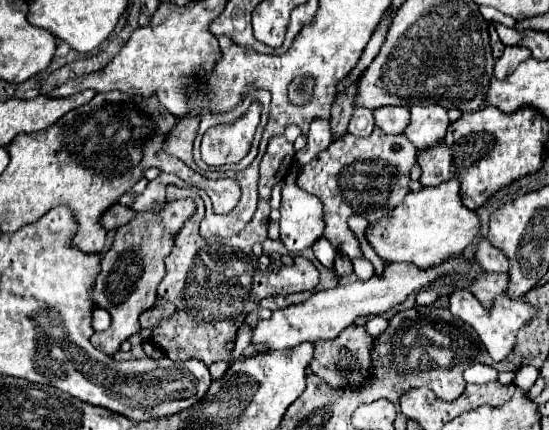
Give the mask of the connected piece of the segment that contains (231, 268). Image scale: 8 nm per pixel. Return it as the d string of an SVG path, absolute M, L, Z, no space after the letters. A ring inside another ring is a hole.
M275 136L269 140L267 152L261 160L257 212L255 212L253 220L249 222L249 226L239 236L229 238L229 240L213 238L213 242L203 242L203 238L199 236L199 225L205 215L203 200L190 189L179 188L172 184L167 187L168 202L189 197L196 206L193 218L189 218L183 224L183 228L177 232L175 246L173 246L171 254L165 258L167 274L161 280L159 292L157 292L159 296L169 298L169 302L173 302L177 308L177 312L171 318L163 320L155 328L159 338L153 336L153 344L157 348L161 348L171 360L197 358L197 360L203 360L205 366L209 366L217 360L225 360L231 364L233 352L227 348L227 344L235 340L237 326L239 326L239 322L245 320L249 306L261 302L267 296L277 296L277 294L289 296L293 292L305 292L305 290L313 290L317 286L319 270L307 258L295 256L295 262L291 266L283 266L279 270L279 274L271 274L271 272L259 270L257 256L251 252L251 246L255 242L263 242L267 238L267 224L269 224L269 212L271 212L269 196L271 196L273 186L287 176L287 170L289 170L293 158L295 158L293 144L289 144L283 136ZM201 304L247 304L247 306L237 316L215 320L215 318L207 318L209 312L203 312Z

